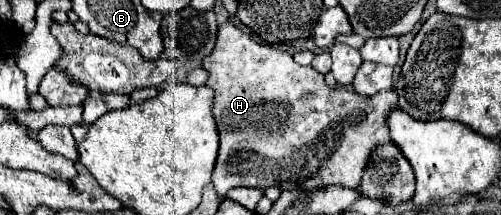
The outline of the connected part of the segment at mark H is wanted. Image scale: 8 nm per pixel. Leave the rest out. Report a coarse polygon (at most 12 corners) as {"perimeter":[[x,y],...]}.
{"perimeter":[[231,23],[213,185],[355,189],[397,91],[329,87]]}

